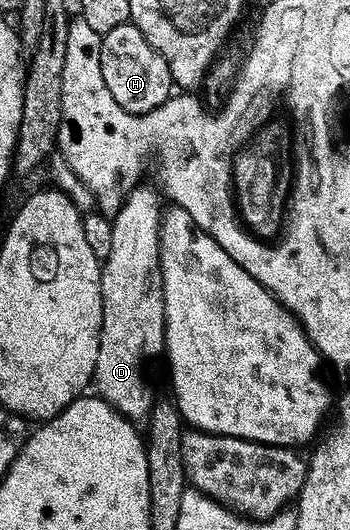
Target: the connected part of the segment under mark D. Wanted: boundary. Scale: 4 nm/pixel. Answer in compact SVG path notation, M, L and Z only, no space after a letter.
M138 186L126 195L116 216L112 217L111 254L101 266L101 297L103 322L99 338L99 358L91 381L96 395L134 422L145 422L153 409L155 395L149 385L149 367L153 360L162 359L165 350L165 303L163 302L163 274L161 273L161 218L163 196L155 187Z

